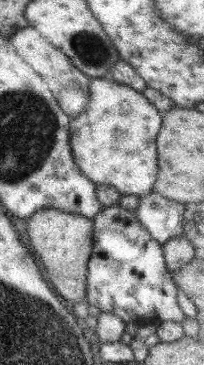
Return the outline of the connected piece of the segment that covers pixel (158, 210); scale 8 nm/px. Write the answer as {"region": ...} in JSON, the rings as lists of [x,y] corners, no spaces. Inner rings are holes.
{"region":[[[151,191],[140,197],[134,213],[151,238],[162,245],[182,234],[184,205]]]}

